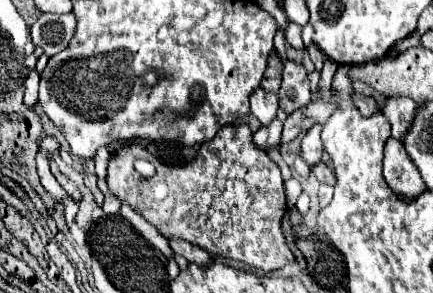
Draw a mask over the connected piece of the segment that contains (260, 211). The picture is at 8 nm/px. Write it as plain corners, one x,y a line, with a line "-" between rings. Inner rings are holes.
228,124
222,126
216,138
204,142
196,154
196,158
184,166
172,166
156,160
144,146
140,144
124,144
118,148
108,162
108,188
126,204
130,204
140,216
144,216
164,238
182,238
192,242
216,256
240,260
256,270
274,272
284,268
286,264
294,264
296,258
290,252
284,232
282,232
282,216
287,211
284,180
280,176
280,168
264,154
264,150
256,148
252,142
252,132
248,124
-
144,158
156,164
156,176
144,178
136,172
134,160

